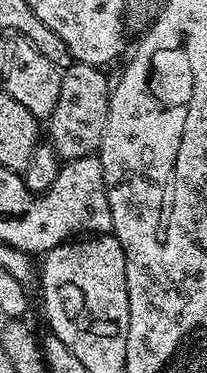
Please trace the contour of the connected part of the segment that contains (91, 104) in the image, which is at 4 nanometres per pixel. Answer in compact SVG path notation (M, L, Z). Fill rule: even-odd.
M75 62L61 71L62 91L58 94L58 106L54 106L54 114L46 124L47 139L61 161L94 156L100 151L102 134L106 130L110 95L110 79L104 72L107 71L103 67Z

